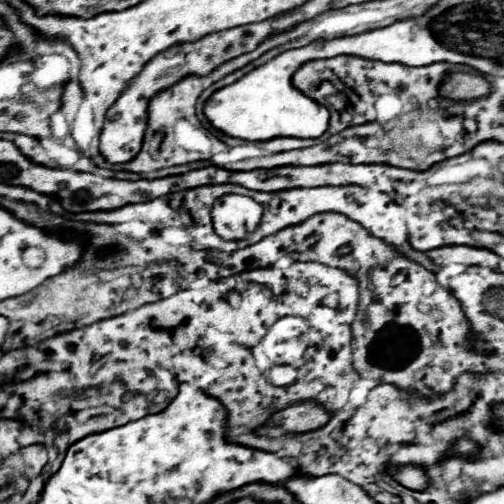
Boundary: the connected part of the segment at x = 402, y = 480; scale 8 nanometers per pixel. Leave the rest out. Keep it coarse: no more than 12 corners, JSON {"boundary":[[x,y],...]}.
{"boundary":[[400,466],[393,478],[406,489],[426,489],[424,467]]}

